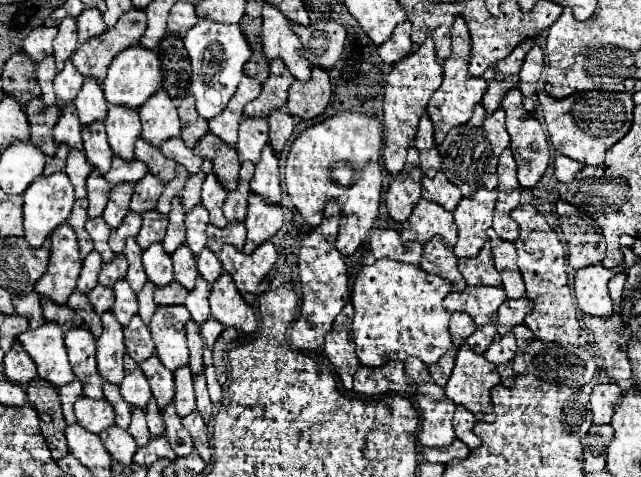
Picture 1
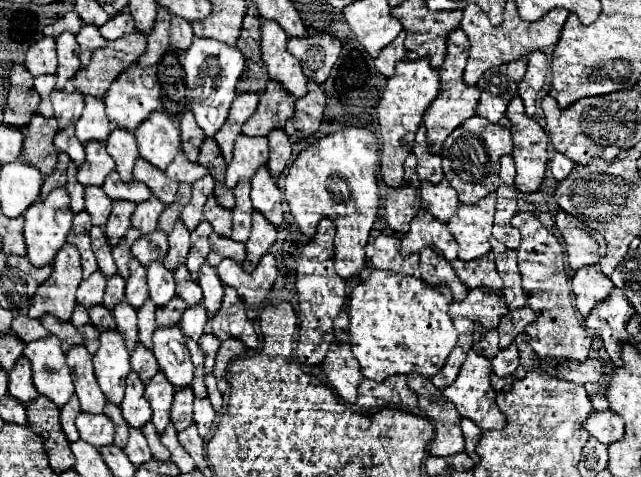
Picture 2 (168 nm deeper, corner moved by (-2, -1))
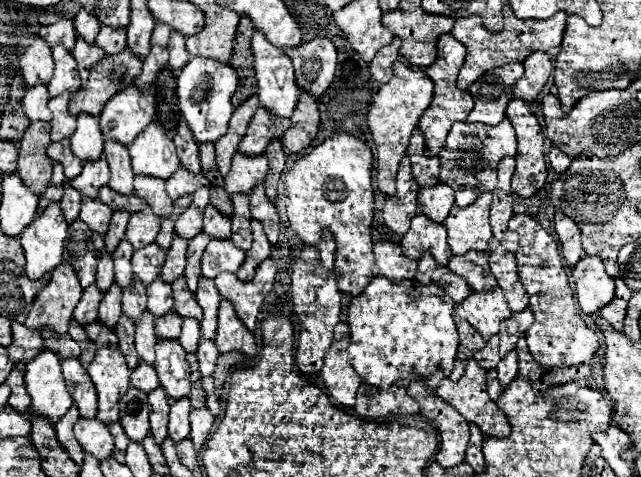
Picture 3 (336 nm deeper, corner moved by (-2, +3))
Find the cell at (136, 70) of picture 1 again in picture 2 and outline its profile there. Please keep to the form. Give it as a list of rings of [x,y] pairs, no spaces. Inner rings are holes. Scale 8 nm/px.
[[[132,65],[126,73],[122,73],[110,87],[110,91],[104,97],[106,105],[106,117],[110,123],[114,123],[120,129],[134,131],[146,117],[160,107],[160,83],[154,73],[154,67],[140,69],[138,65]]]

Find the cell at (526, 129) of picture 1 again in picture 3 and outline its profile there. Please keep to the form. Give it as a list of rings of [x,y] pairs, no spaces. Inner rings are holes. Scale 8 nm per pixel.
[[[512,99],[506,107],[506,117],[516,129],[518,153],[516,171],[512,177],[512,193],[520,197],[530,197],[546,183],[546,161],[544,161],[544,135],[536,115],[526,107],[524,101]]]

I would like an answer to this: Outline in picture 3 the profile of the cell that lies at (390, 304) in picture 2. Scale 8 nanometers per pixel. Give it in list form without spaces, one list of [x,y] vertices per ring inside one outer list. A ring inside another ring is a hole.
[[[374,277],[366,289],[350,299],[348,305],[348,325],[350,325],[350,341],[348,361],[356,369],[356,373],[370,385],[380,389],[388,389],[392,383],[400,379],[422,379],[428,387],[436,389],[440,379],[448,377],[458,349],[458,331],[452,319],[454,301],[440,289],[438,285],[420,285],[416,279],[410,281],[388,281],[388,277]]]

